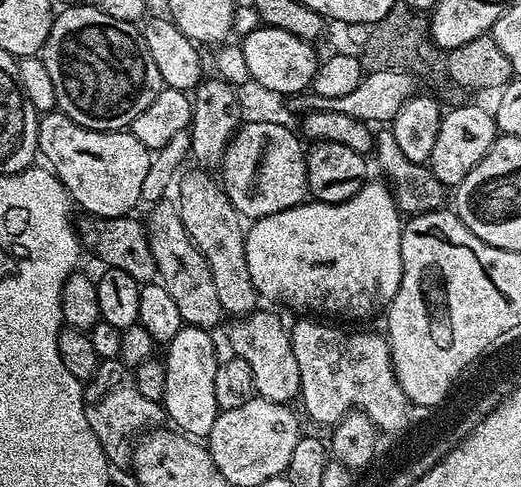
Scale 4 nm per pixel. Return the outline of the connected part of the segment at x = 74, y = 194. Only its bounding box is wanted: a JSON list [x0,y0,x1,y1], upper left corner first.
[37,112,151,218]

